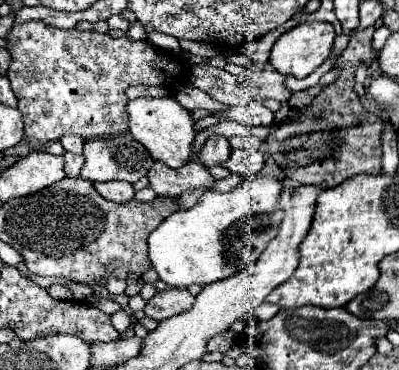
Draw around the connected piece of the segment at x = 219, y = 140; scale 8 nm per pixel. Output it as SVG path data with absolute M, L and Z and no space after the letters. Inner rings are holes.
M211 135L199 153L199 161L207 167L221 165L223 161L227 161L229 153L231 153L229 139L223 135Z

